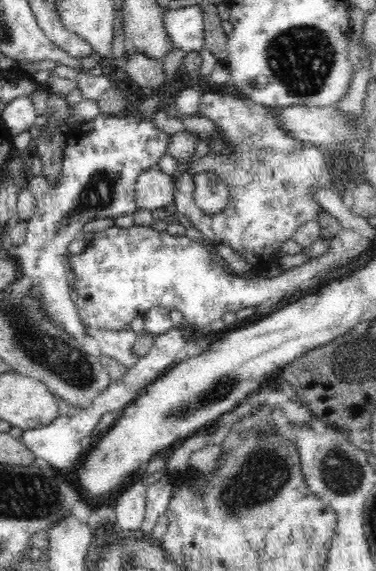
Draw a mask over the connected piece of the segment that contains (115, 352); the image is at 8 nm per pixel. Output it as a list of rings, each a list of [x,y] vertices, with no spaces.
[[[99,328],[90,330],[89,334],[98,342],[101,355],[114,358],[127,368],[137,364],[139,357],[135,355],[133,346],[135,346],[135,340],[139,334],[133,330],[103,330]]]

